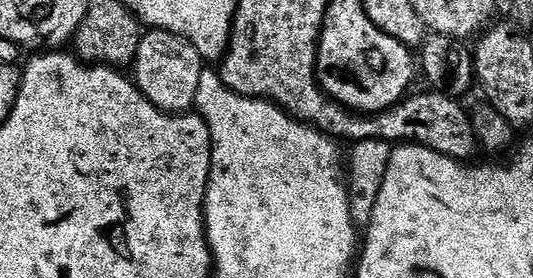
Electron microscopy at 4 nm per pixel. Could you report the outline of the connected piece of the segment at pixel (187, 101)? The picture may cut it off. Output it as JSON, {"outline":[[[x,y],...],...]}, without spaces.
{"outline":[[[162,29],[147,30],[140,38],[132,71],[137,89],[156,108],[165,113],[178,115],[195,106],[202,62],[192,45],[182,40],[180,36]]]}

